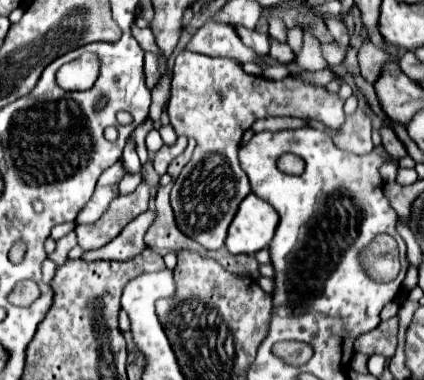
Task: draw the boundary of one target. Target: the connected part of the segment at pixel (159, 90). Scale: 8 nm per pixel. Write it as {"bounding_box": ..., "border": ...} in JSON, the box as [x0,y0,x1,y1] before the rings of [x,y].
{"bounding_box":[150,73,170,123],"border":[[[170,73],[162,77],[162,81],[152,89],[152,105],[150,105],[150,119],[154,123],[160,121],[160,115],[170,99]]]}

